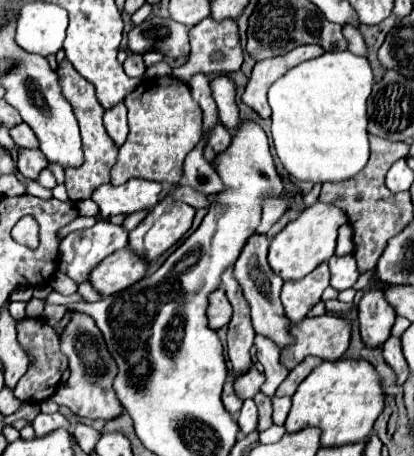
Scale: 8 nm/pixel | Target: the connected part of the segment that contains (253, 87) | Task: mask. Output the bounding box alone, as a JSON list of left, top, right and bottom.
[242,44,324,118]

